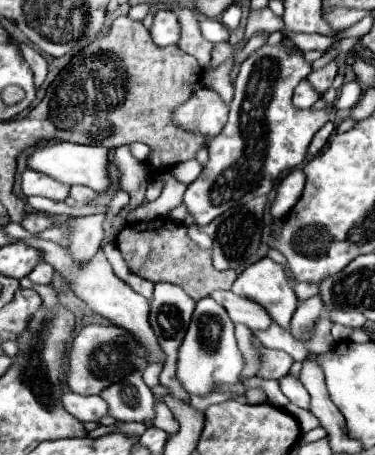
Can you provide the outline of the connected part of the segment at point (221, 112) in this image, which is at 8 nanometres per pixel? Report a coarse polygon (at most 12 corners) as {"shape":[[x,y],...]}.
{"shape":[[200,89],[174,111],[184,129],[216,137],[228,105]]}

